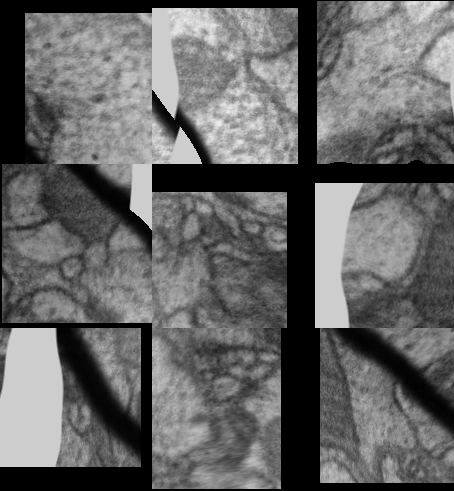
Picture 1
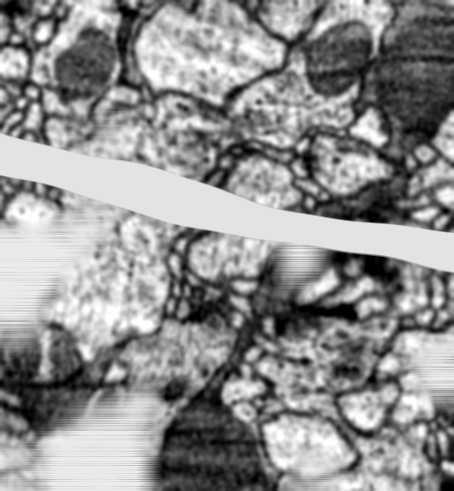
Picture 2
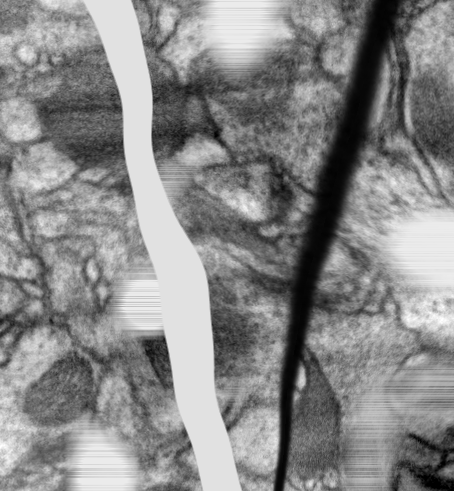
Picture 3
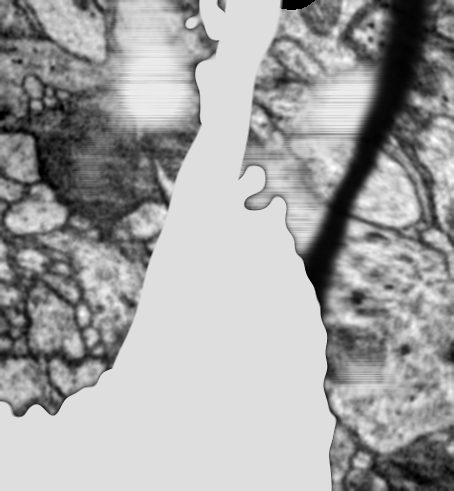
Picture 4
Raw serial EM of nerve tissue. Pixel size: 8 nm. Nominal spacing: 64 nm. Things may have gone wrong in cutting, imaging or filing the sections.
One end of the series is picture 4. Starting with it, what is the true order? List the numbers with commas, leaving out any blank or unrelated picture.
4, 3, 2, 1

